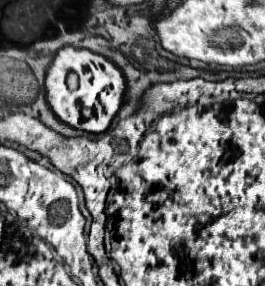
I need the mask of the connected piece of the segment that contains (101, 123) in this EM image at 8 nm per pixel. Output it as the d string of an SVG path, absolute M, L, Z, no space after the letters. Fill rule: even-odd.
M65 45L57 51L52 64L47 69L45 91L47 91L47 103L51 105L53 113L61 121L65 121L75 129L83 129L87 133L103 133L111 125L119 109L125 105L127 79L111 59L83 47ZM69 71L75 71L79 75L77 89L69 89L65 83Z

